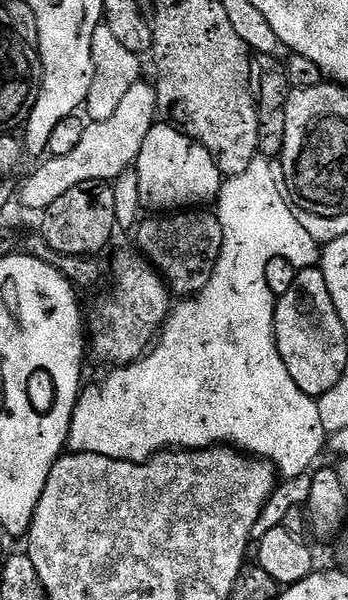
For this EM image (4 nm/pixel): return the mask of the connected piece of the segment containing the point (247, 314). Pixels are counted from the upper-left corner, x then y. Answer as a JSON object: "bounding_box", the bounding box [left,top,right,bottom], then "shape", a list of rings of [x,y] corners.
{"bounding_box":[67,156,321,478],"shape":[[[256,156],[253,164],[241,172],[241,176],[227,178],[219,187],[217,199],[217,213],[219,223],[223,229],[223,247],[221,256],[217,260],[217,268],[213,268],[213,276],[204,290],[186,300],[172,309],[166,326],[163,327],[157,341],[151,349],[139,359],[138,362],[130,362],[128,366],[120,366],[112,369],[111,374],[100,386],[88,385],[79,395],[79,402],[71,417],[71,427],[67,430],[67,450],[77,454],[96,454],[97,456],[109,456],[118,462],[147,462],[154,454],[161,454],[164,450],[178,448],[181,450],[205,450],[213,446],[230,446],[250,457],[261,458],[271,463],[280,475],[287,478],[299,478],[303,473],[316,465],[319,458],[319,404],[314,398],[310,398],[301,388],[297,388],[293,376],[289,376],[289,368],[285,368],[285,360],[281,360],[281,352],[277,352],[275,343],[275,304],[277,295],[269,292],[269,284],[265,284],[265,264],[274,258],[298,259],[299,250],[307,258],[318,259],[321,254],[320,243],[305,232],[301,225],[298,213],[293,209],[292,203],[285,197],[281,189],[280,179],[270,161],[262,156]]]}

